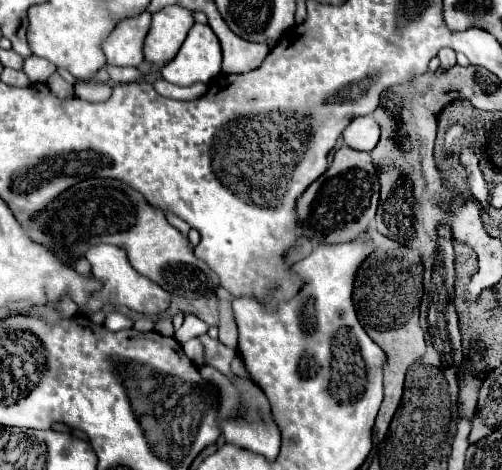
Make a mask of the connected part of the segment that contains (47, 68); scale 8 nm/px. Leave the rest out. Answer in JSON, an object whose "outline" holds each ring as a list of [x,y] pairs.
{"outline":[[[30,57],[24,59],[23,71],[28,76],[31,83],[41,83],[41,81],[47,81],[55,71],[57,67],[41,57]]]}

